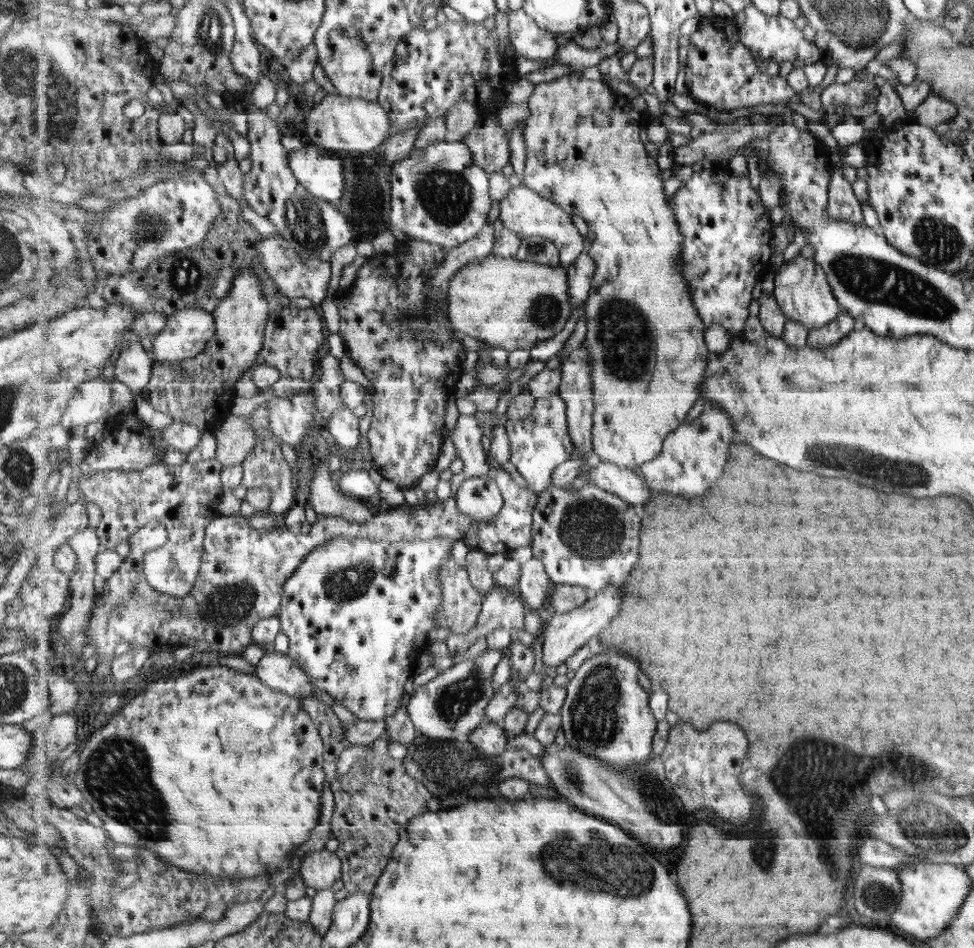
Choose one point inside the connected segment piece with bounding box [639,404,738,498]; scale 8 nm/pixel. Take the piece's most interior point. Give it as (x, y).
(694, 457)

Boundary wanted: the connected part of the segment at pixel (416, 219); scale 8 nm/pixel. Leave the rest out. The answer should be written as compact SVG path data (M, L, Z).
M448 139L427 148L414 149L405 160L396 162L392 172L390 217L407 236L451 248L475 238L487 224L493 206L489 195L489 173L476 163L472 148L465 141Z

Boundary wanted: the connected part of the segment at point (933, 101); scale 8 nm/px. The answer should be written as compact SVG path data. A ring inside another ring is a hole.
M933 93L927 95L910 113L912 122L931 128L941 122L950 122L957 115L952 102Z

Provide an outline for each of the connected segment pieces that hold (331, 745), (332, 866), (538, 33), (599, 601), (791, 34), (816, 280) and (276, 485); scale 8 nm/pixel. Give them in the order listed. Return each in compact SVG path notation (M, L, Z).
M313 694L304 698L303 707L316 722L317 728L319 728L321 736L324 739L324 759L338 762L342 752L345 752L350 747L344 723L333 712L331 705L323 704Z
M326 849L310 852L302 862L304 884L317 892L330 889L337 880L342 880L342 867L343 862L336 852Z
M507 9L512 28L512 44L516 53L527 60L551 60L557 53L555 36L541 28L525 9Z
M609 585L600 590L589 599L583 606L565 613L547 612L547 626L543 633L543 662L547 668L557 668L560 664L565 664L565 660L585 646L591 637L597 637L599 632L603 632L611 621L621 612L623 606L623 592L619 586Z
M753 3L733 17L733 21L741 31L741 42L749 48L755 59L769 60L781 64L793 63L795 60L804 61L806 65L815 64L823 60L821 50L813 40L809 40L803 32L795 26L795 22L782 14L779 16L767 16Z
M799 258L783 265L778 273L773 295L789 321L802 322L807 328L823 328L836 320L841 312L828 274L814 259Z
M275 440L258 442L244 461L242 484L248 489L267 487L274 494L270 510L275 514L287 513L295 500L293 468Z

